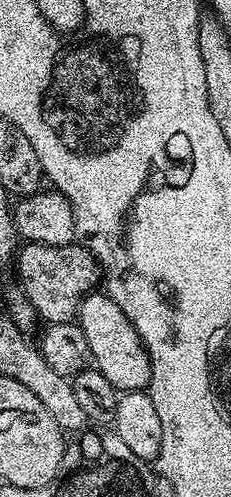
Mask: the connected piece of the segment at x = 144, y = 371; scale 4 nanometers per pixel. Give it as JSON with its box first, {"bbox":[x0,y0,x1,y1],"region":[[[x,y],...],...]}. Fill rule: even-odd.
{"bbox":[80,291,152,391],"region":[[[102,291],[88,294],[82,301],[80,324],[84,335],[88,335],[93,368],[99,369],[112,387],[120,391],[142,391],[149,386],[152,367],[148,351],[128,315],[116,307],[109,295]]]}

